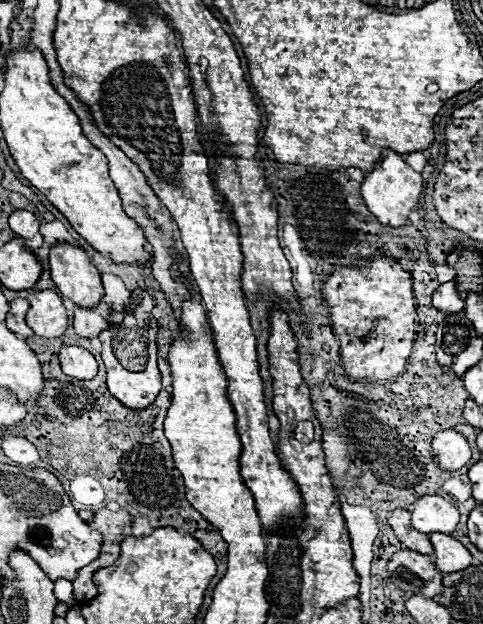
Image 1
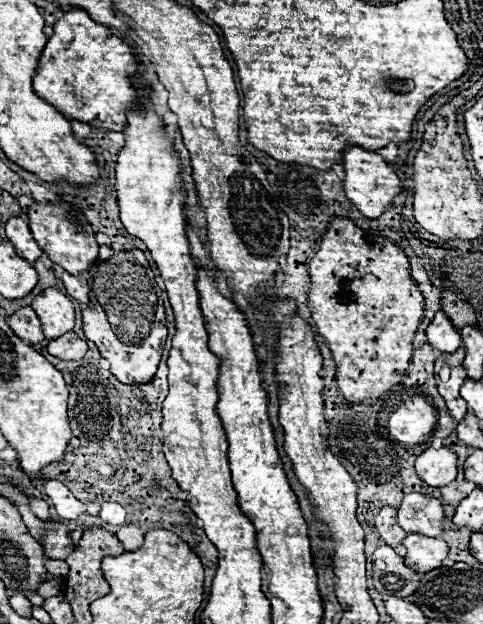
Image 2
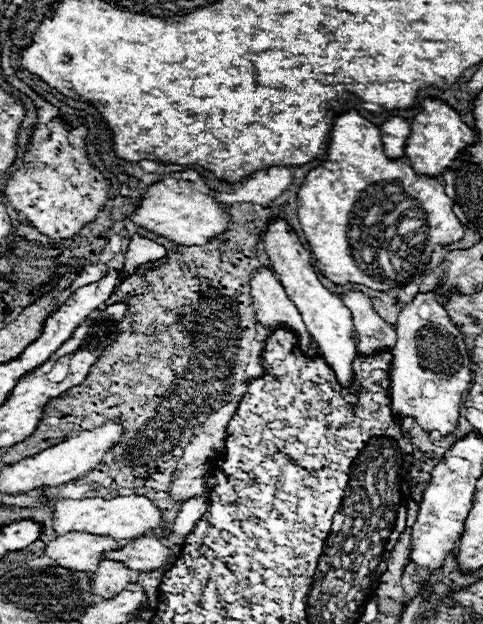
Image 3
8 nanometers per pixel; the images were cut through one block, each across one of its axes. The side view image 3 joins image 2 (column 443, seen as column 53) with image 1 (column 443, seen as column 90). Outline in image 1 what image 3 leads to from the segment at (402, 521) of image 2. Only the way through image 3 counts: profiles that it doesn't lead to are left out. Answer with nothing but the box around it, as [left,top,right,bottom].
[412,494,460,534]

